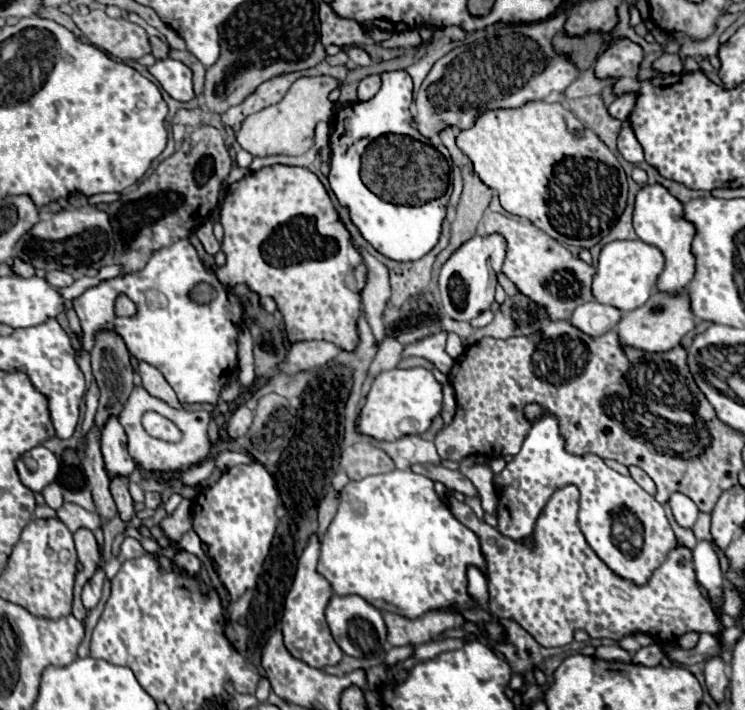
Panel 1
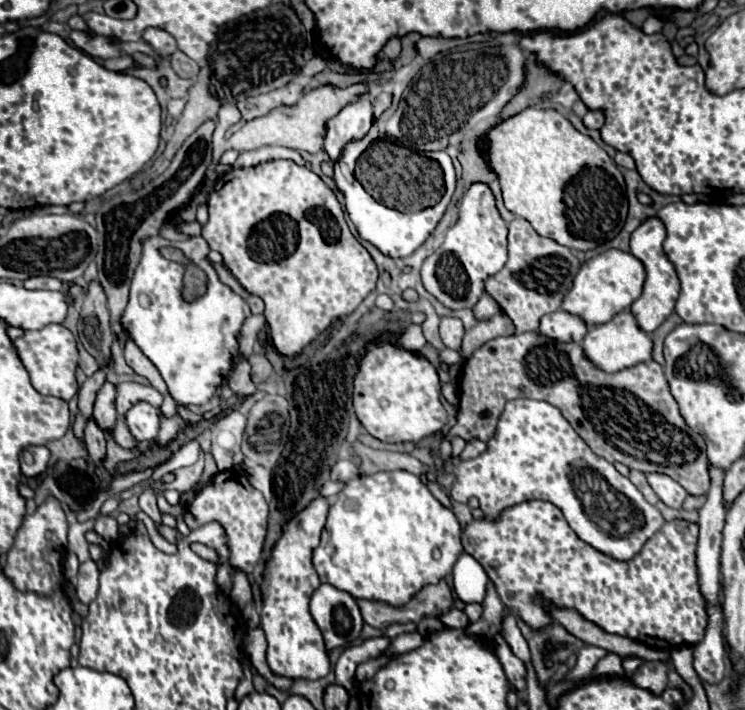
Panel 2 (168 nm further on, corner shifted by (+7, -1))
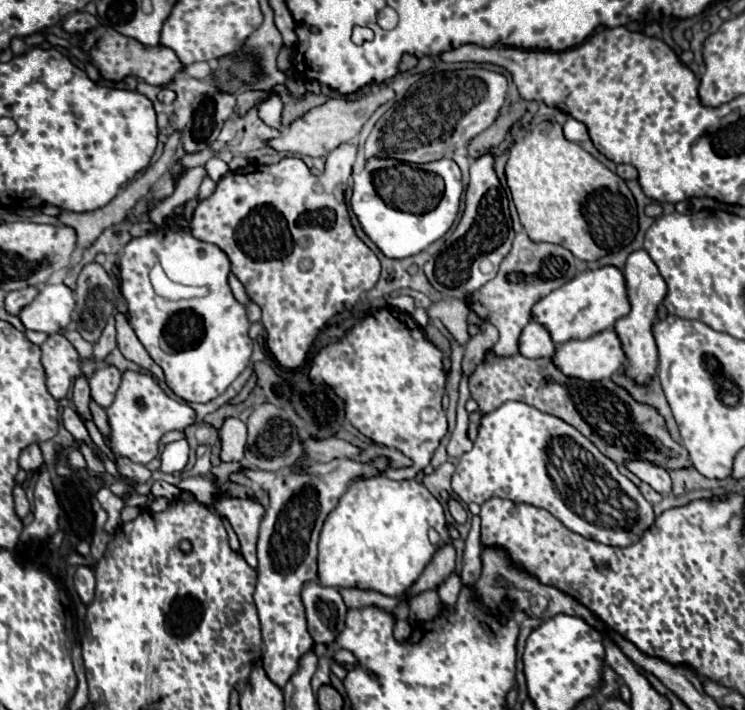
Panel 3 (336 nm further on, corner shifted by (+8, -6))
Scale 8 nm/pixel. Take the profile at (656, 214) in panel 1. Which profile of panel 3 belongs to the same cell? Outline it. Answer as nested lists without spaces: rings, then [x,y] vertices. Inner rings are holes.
[[[638,249],[628,257],[626,267],[624,267],[624,277],[628,283],[628,299],[630,299],[632,311],[626,317],[618,319],[614,329],[620,335],[622,347],[624,347],[626,357],[628,357],[626,375],[630,375],[638,383],[644,383],[656,373],[656,367],[658,367],[658,353],[656,353],[656,341],[652,335],[652,325],[656,323],[658,305],[662,305],[662,301],[668,293],[668,287],[666,287],[664,277],[660,275],[656,263],[650,259],[646,249]]]

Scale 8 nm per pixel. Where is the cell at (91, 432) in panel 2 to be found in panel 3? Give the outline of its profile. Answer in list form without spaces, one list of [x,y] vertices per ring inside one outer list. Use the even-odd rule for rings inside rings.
[[[78,377],[74,383],[74,409],[76,413],[84,419],[84,421],[92,421],[92,413],[90,413],[90,389],[88,389],[88,379],[86,377]]]

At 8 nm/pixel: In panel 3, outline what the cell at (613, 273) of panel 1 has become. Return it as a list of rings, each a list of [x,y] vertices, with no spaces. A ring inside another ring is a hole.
[[[604,265],[594,271],[584,271],[576,275],[572,281],[564,283],[564,287],[552,291],[536,307],[532,307],[532,313],[536,315],[536,321],[542,323],[554,343],[566,343],[570,339],[588,339],[594,333],[600,333],[608,327],[614,327],[614,323],[628,315],[630,301],[628,301],[628,287],[622,269],[614,265]]]

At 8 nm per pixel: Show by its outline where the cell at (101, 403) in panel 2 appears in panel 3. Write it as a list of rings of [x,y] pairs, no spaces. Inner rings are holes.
[[[102,365],[90,377],[90,395],[92,395],[92,399],[104,409],[110,407],[114,403],[114,395],[120,387],[120,381],[122,381],[122,375],[116,367]]]

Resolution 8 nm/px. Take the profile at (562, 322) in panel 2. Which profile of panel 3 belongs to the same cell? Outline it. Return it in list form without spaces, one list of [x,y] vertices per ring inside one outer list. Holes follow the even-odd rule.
[[[528,323],[520,335],[520,353],[530,359],[552,357],[556,353],[556,343],[552,341],[548,329],[542,323]]]

